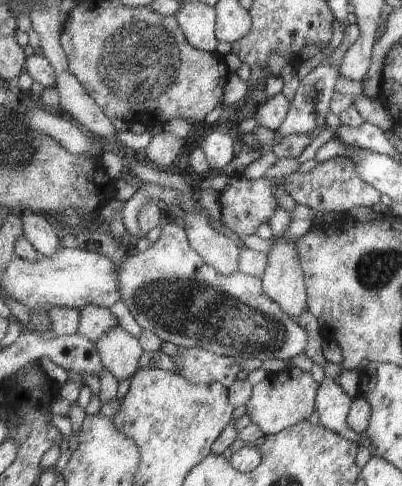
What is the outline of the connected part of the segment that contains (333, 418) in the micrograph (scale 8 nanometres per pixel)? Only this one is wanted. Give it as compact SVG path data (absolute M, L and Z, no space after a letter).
M326 377L318 387L316 411L323 426L338 432L345 439L358 443L366 435L357 433L347 423L353 400L339 383L335 383L331 377Z

